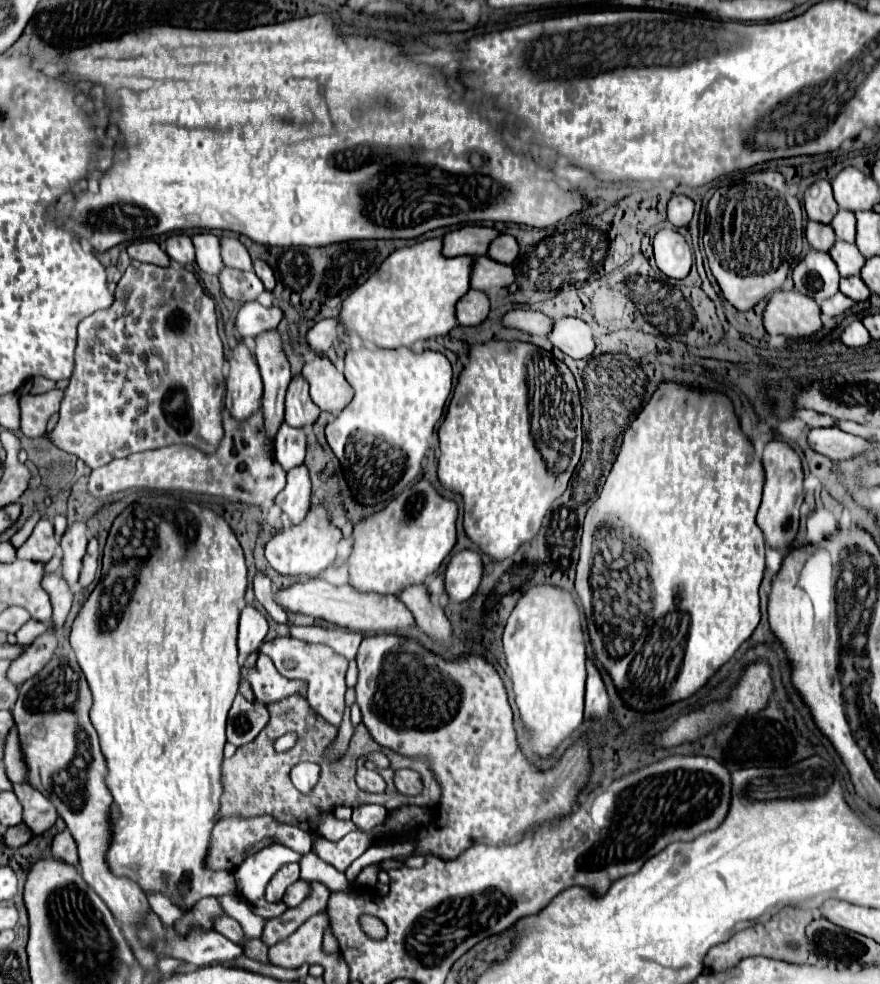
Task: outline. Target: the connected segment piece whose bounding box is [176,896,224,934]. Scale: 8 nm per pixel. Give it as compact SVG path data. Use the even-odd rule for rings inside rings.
M210 896L210 898L202 898L190 912L184 912L184 916L176 922L176 930L180 930L180 934L186 934L192 926L202 926L206 930L212 928L212 916L222 916L222 908L218 898Z

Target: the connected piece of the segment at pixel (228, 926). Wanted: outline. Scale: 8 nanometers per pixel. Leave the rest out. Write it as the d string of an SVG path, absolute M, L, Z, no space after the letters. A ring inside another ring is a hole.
M230 916L216 918L216 926L214 926L214 930L220 932L220 934L224 934L226 938L230 938L230 940L236 942L236 944L244 940L244 934L242 934L240 924L238 924L234 918L230 918Z

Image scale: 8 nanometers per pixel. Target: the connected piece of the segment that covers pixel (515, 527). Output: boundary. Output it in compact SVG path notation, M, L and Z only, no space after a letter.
M490 340L486 344L472 344L468 364L460 372L446 418L438 428L438 478L444 488L462 494L466 508L464 530L470 540L492 560L504 560L512 556L520 544L532 540L538 534L544 514L548 512L550 504L566 490L574 470L574 466L570 466L562 474L550 472L530 434L526 364L530 362L532 354L534 346L518 340Z

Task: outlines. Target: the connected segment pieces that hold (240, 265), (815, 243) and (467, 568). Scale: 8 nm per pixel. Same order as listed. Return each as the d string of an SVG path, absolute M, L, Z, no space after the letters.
M222 236L220 238L220 248L222 248L222 260L224 260L226 266L238 268L238 270L252 270L250 254L238 238Z
M812 220L806 226L806 238L808 238L810 246L814 250L820 250L820 252L828 252L836 242L836 234L834 234L832 226L820 224L820 222L812 222Z
M460 550L454 554L446 568L446 592L450 598L456 602L468 600L478 588L482 572L482 556L476 550Z

